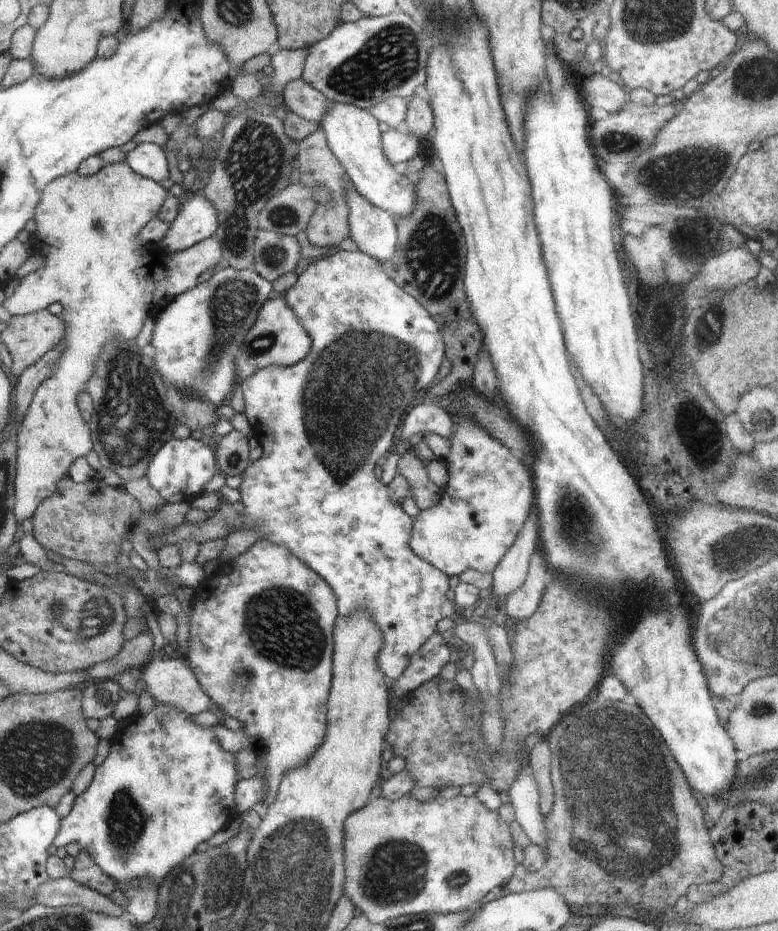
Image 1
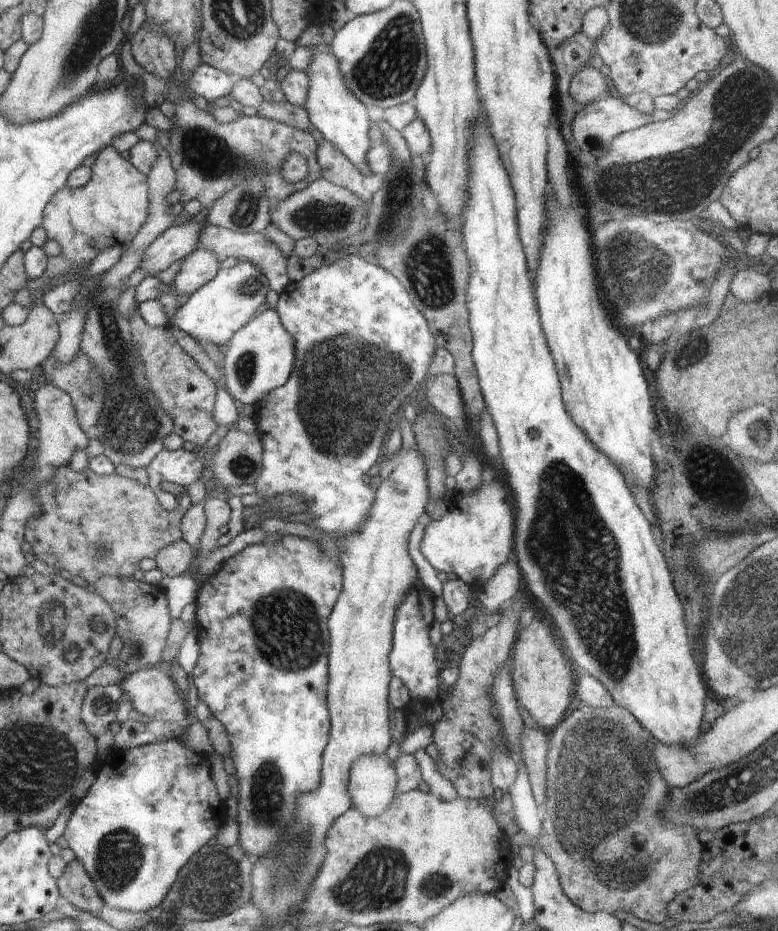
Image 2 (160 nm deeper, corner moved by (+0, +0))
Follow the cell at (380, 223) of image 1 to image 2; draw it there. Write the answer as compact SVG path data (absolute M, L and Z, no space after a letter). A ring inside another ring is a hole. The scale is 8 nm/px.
M322 138L317 145L316 158L322 178L332 184L346 187L369 204L372 194L364 189L364 174L328 139Z

